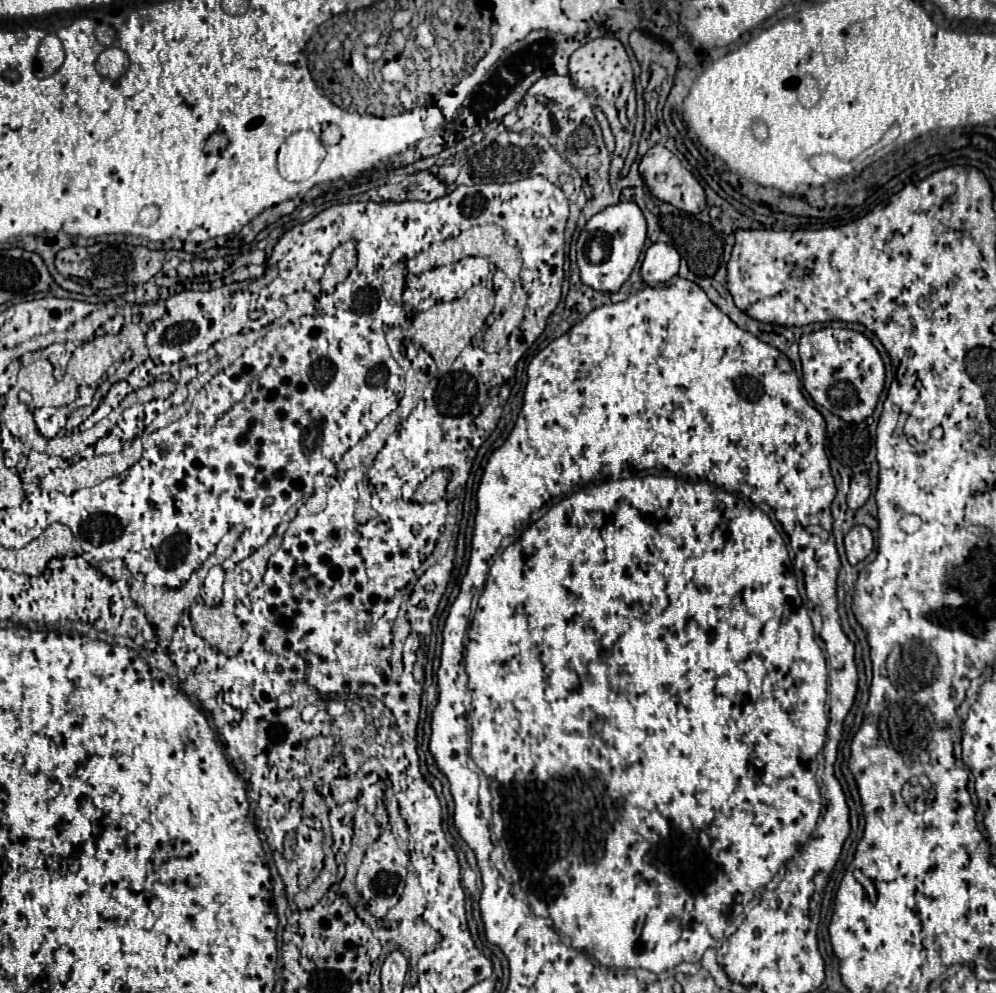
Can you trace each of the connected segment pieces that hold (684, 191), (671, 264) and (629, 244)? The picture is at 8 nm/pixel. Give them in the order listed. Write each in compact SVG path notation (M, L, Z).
M654 145L652 149L648 149L648 153L640 161L640 175L650 187L652 195L658 197L660 201L666 201L686 213L700 213L706 209L706 195L702 185L696 181L691 171L680 163L680 159L674 153L670 153L664 145Z
M654 243L642 261L642 279L646 283L664 283L678 273L680 255L666 243Z
M618 203L594 215L582 229L576 251L582 283L596 291L616 293L634 271L646 241L646 219L636 203Z

